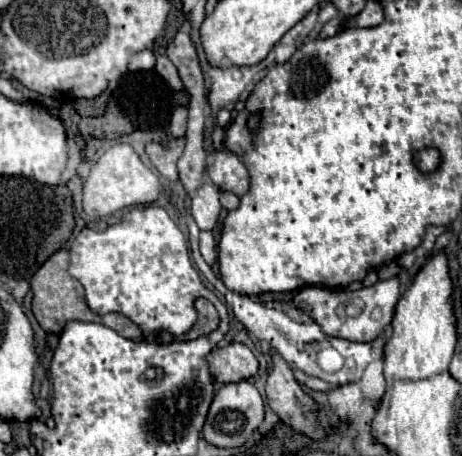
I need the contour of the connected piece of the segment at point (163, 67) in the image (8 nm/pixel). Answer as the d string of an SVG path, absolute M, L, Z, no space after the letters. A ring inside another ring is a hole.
M165 54L157 56L155 70L157 70L157 74L159 74L159 76L163 76L163 78L165 78L165 82L167 82L175 92L183 90L183 82L181 82L181 78L179 78L179 72L177 72L177 68L173 66L173 62L171 62Z

